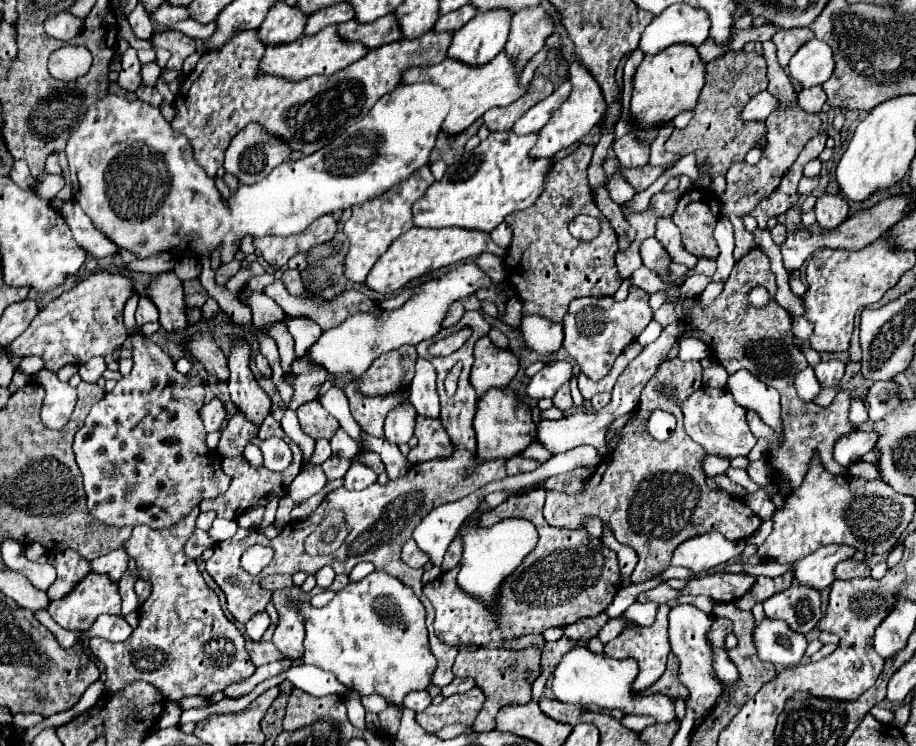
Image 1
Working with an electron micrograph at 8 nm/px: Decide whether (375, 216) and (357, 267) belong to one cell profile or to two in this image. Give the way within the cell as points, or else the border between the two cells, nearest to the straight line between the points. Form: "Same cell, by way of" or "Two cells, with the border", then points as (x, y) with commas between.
Same cell, by way of (378, 233)

